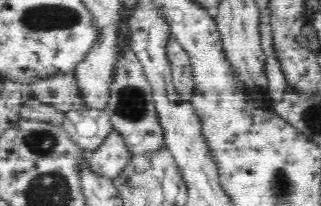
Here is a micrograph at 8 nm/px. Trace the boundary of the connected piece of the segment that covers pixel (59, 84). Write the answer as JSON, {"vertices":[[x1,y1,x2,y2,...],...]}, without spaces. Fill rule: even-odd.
{"vertices":[[73,72,49,78,35,77,27,85,30,87,30,97,41,103,52,105,59,112,65,113,83,106,81,98,78,97,79,90]]}

